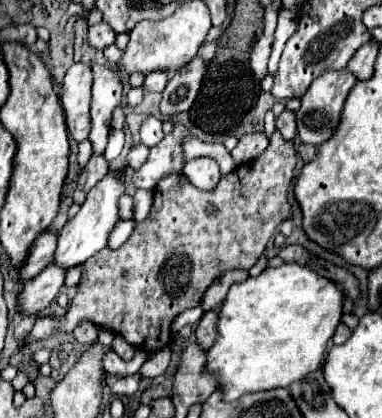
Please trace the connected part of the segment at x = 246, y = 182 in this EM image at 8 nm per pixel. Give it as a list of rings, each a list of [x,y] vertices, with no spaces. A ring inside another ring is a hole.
[[[275,130],[267,150],[255,160],[241,164],[237,168],[237,180],[235,180],[235,170],[223,174],[217,188],[211,192],[197,190],[181,174],[159,180],[159,186],[155,188],[151,214],[135,226],[133,234],[127,238],[127,242],[121,248],[117,250],[107,248],[95,254],[95,258],[89,258],[85,262],[85,272],[81,276],[81,284],[79,284],[81,288],[77,288],[77,294],[71,300],[73,306],[69,306],[69,310],[63,316],[47,316],[39,320],[27,338],[43,340],[53,334],[71,334],[81,320],[89,320],[97,326],[107,326],[113,332],[123,334],[127,342],[131,342],[133,346],[145,352],[157,352],[167,348],[171,344],[173,320],[183,310],[199,306],[205,290],[227,270],[237,270],[237,268],[249,270],[263,254],[277,226],[291,218],[291,204],[287,200],[287,192],[293,180],[295,164],[297,164],[295,142],[285,140],[279,134],[279,130]],[[207,206],[217,208],[219,214],[207,216],[205,214]]]

